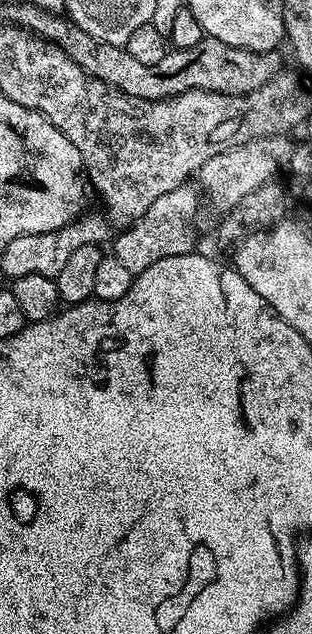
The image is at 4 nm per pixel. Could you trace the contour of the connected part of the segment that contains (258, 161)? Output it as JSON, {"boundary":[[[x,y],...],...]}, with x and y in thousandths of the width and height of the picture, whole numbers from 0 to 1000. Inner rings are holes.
{"boundary":[[[875,213],[856,219],[811,219],[766,232],[731,235],[692,248],[679,248],[657,257],[628,278],[644,300],[673,312],[673,320],[686,326],[734,330],[795,311],[821,298],[833,298],[849,289],[869,287],[891,270],[891,263],[913,265],[942,246],[946,227],[926,226],[933,221],[910,213]]]}

